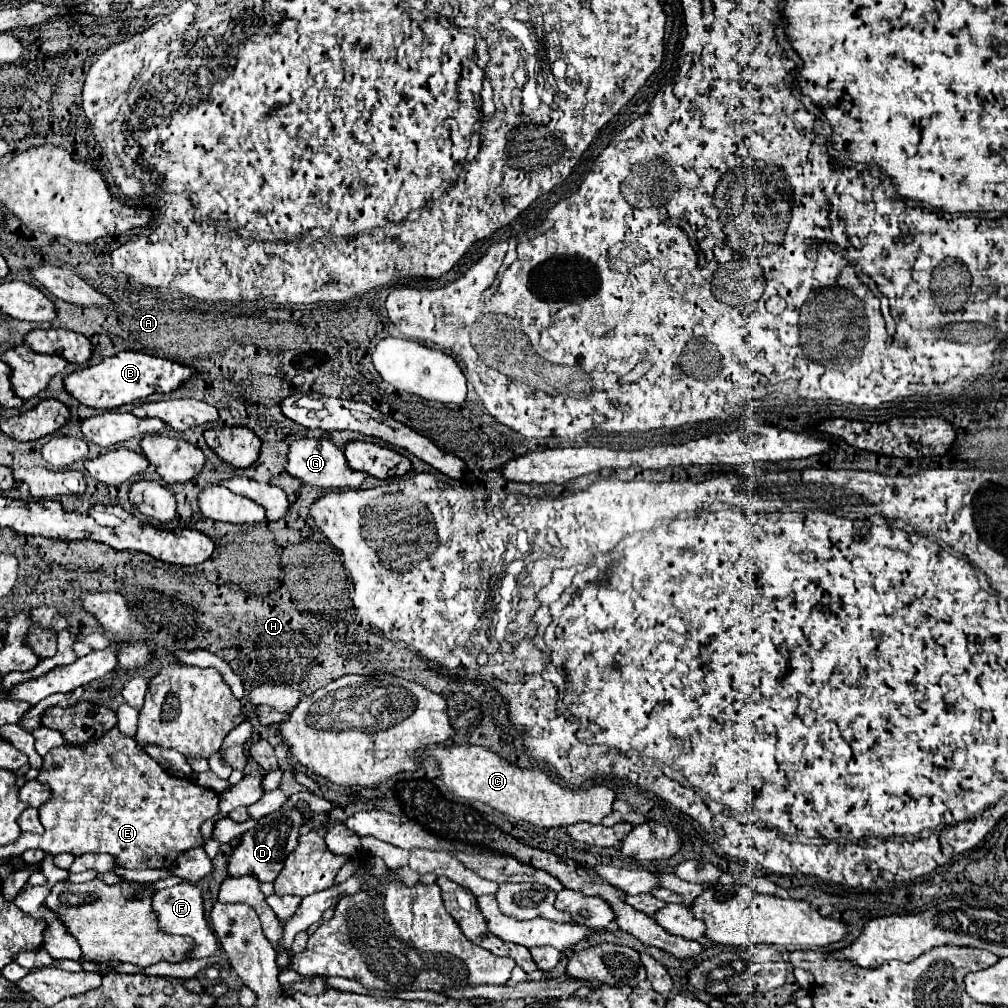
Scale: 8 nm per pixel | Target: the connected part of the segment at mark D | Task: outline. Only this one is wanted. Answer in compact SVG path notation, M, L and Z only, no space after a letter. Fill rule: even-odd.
M283 809L275 811L259 821L259 825L247 833L243 833L239 847L233 851L229 859L229 875L231 877L243 877L243 875L253 875L261 883L273 883L277 875L283 869L283 861L287 855L297 847L297 837L299 837L299 827L301 827L301 813L293 809Z

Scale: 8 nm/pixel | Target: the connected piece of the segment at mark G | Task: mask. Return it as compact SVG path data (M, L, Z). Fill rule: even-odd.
M299 439L289 447L285 469L291 477L299 479L305 485L317 487L317 489L345 489L345 487L361 487L361 483L367 479L367 473L349 469L345 455L339 447L335 447L329 439Z

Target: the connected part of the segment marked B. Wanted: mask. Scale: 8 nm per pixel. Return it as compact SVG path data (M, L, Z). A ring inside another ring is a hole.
M123 351L101 361L99 365L71 373L65 379L65 389L83 405L89 405L95 409L117 409L121 405L145 399L153 393L175 391L197 375L199 375L197 369L181 365L171 359L163 359L163 357L155 357L155 355L147 355L139 351Z

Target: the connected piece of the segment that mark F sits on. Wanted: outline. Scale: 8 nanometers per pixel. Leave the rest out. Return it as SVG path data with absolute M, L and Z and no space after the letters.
M181 881L175 887L169 889L161 889L157 893L153 893L151 899L153 905L153 913L157 917L157 925L159 931L163 933L175 933L175 935L185 935L193 939L193 949L187 951L187 959L203 959L203 957L213 957L217 951L221 951L219 945L219 937L217 933L209 927L207 919L205 919L205 911L203 911L203 897L201 897L201 889L195 883L189 881Z

